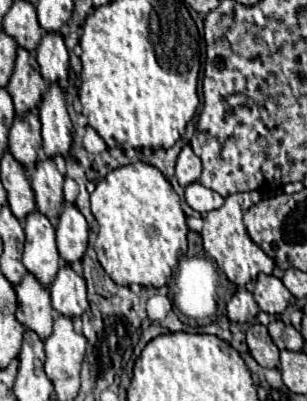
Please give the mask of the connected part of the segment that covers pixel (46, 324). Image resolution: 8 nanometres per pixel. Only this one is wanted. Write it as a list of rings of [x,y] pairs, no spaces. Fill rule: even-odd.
[[[26,275],[22,283],[16,287],[18,295],[18,311],[16,319],[30,331],[38,333],[38,337],[44,341],[50,337],[52,321],[54,321],[54,309],[50,305],[50,293],[46,287],[42,287],[34,275]]]

